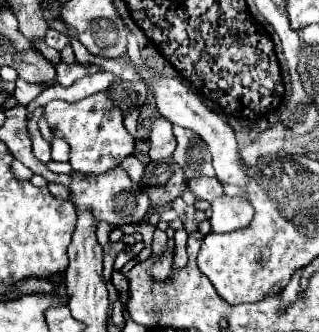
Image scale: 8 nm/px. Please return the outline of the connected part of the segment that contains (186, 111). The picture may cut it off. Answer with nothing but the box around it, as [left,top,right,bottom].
[139,67,247,191]

